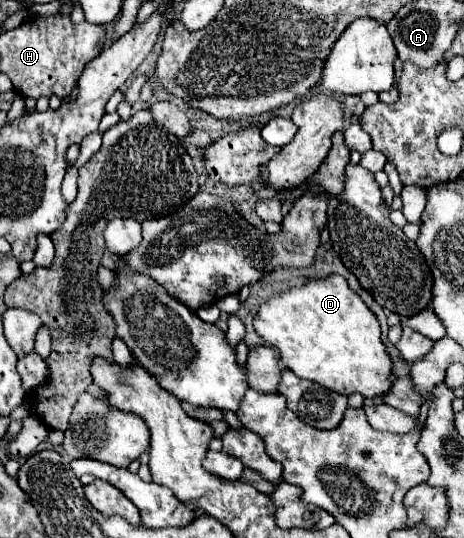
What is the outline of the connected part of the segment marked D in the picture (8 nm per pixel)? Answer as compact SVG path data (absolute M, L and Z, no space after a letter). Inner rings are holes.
M332 275L326 281L308 281L302 287L294 287L278 297L272 297L260 307L254 319L254 329L264 341L280 351L282 363L302 379L312 379L342 395L360 393L370 399L382 397L382 393L390 391L392 359L380 339L380 323L340 275Z

